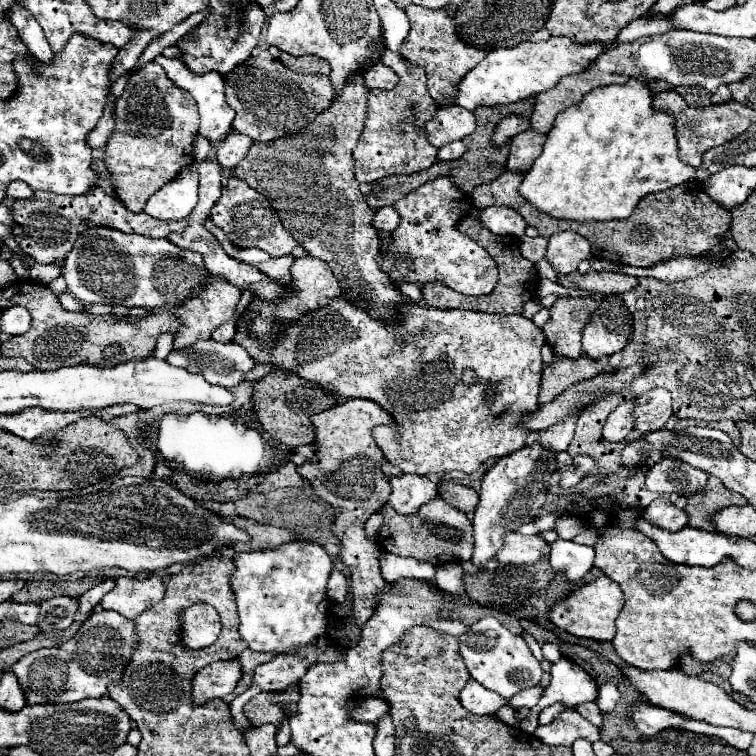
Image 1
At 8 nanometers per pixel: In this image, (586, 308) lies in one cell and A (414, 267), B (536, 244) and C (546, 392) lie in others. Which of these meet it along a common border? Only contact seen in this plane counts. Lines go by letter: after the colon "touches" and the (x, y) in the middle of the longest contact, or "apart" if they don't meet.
A: apart
B: apart
C: touches (567, 358)

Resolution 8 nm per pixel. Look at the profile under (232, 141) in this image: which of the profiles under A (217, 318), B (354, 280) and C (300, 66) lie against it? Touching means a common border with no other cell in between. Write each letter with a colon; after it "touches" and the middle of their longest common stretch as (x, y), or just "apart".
A: apart
B: touches (243, 157)
C: apart

